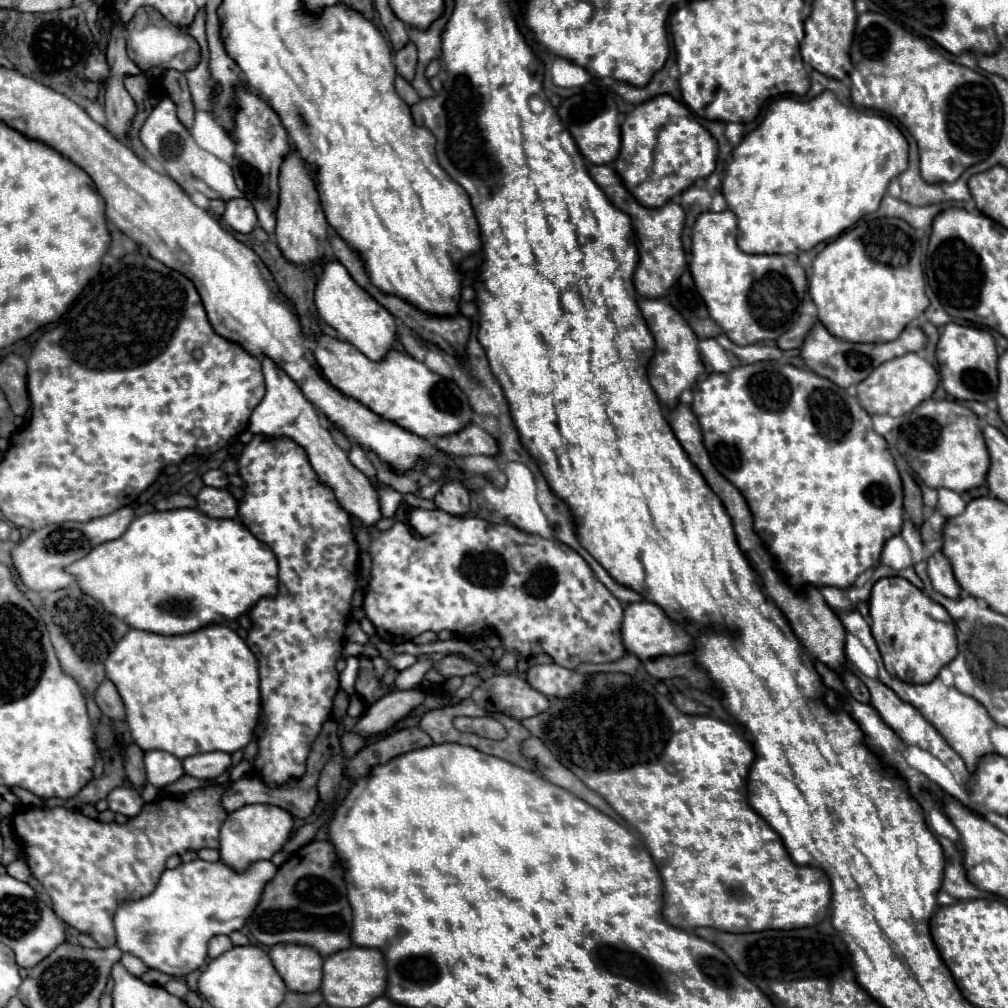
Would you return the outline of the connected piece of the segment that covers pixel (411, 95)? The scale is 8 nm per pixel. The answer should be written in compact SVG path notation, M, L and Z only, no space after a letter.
M397 75L397 79L395 79L395 89L397 89L399 97L401 97L407 105L415 105L417 101L421 101L419 95L417 95L417 91L415 91L415 89L409 85L409 81L405 81L401 75Z

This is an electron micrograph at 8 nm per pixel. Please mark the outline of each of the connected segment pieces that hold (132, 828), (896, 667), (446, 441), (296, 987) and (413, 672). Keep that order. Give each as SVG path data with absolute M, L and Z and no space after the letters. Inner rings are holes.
M225 787L195 789L183 799L157 799L147 803L137 817L131 817L129 823L101 823L71 811L65 807L53 809L21 809L13 815L13 831L25 845L25 857L31 873L41 881L45 893L53 901L53 911L67 925L75 927L81 933L89 933L101 947L115 945L113 933L113 913L121 901L137 901L137 897L147 897L165 871L165 861L171 855L183 855L187 851L199 851L203 847L219 847L219 829L227 817L227 811L219 805L221 793Z
M887 577L873 585L869 599L869 615L871 615L871 633L879 645L885 669L905 681L905 683L929 683L937 677L939 669L947 665L957 655L957 627L951 615L935 601L931 601L921 589L905 581L903 577Z
M471 423L469 427L465 427L455 435L439 437L437 447L449 455L459 455L459 457L471 457L471 455L495 457L499 453L499 443L475 423Z
M273 945L269 957L289 991L311 993L321 987L323 957L309 945Z
M417 661L417 663L415 663L415 665L411 665L409 669L405 669L405 671L397 673L393 687L395 687L395 689L399 689L399 691L417 687L417 685L421 683L423 675L425 675L431 667L433 667L433 665L431 665L431 661Z

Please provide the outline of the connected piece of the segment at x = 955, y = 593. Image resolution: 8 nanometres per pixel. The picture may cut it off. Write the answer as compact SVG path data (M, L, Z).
M937 549L931 557L929 557L929 577L931 577L931 583L933 587L943 593L945 597L959 597L961 589L953 577L953 569L949 565L949 559L943 555L941 549Z

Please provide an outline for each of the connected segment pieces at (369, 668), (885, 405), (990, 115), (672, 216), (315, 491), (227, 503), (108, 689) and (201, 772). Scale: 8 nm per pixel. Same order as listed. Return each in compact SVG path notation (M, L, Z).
M359 657L359 677L357 677L357 683L355 683L355 691L359 695L365 697L365 703L367 705L373 705L377 699L381 699L387 691L393 691L393 687L389 689L381 689L379 687L379 681L375 679L375 673L373 673L373 665L371 665L371 659L369 657Z
M907 353L903 357L885 361L865 381L861 381L857 385L857 399L869 415L883 413L883 415L899 417L901 413L911 413L921 401L929 399L937 383L939 383L939 375L935 367L917 353Z
M871 11L857 17L851 61L855 65L850 73L853 104L899 119L919 145L920 173L927 183L953 183L967 167L989 157L995 149L1003 111L999 95L995 87L991 91L991 81L985 75L947 61L925 39Z
M591 165L589 173L595 179L595 183L605 191L605 195L611 199L611 203L631 217L635 235L639 239L639 265L633 275L633 283L635 283L637 293L641 297L649 297L649 299L665 297L669 287L679 279L679 275L683 273L683 269L687 265L685 253L681 247L681 231L683 231L683 221L685 221L683 207L673 201L669 201L657 209L649 209L649 207L639 205L637 199L629 193L629 189L625 189L621 177L617 177L615 169L609 165Z
M255 435L241 453L239 475L247 483L245 499L239 503L239 521L259 541L267 543L279 561L277 597L261 599L249 613L253 627L247 637L247 645L259 661L263 699L263 711L257 725L259 755L255 759L255 767L267 781L285 783L289 777L301 777L305 773L309 747L319 735L323 721L331 717L333 697L339 687L337 659L341 657L343 631L351 615L351 597L357 587L355 567L359 547L351 533L349 515L337 505L333 491L317 481L305 451L293 441L267 441L265 437Z
M203 487L197 495L197 509L213 519L235 519L237 517L237 501L227 489Z
M105 679L93 693L95 697L95 703L99 705L101 713L105 717L111 717L111 719L123 719L125 717L125 711L123 711L123 701L121 701L121 695L117 693L115 685Z
M213 751L213 753L199 753L193 757L183 759L183 769L187 775L197 777L201 781L215 779L231 767L231 755Z

